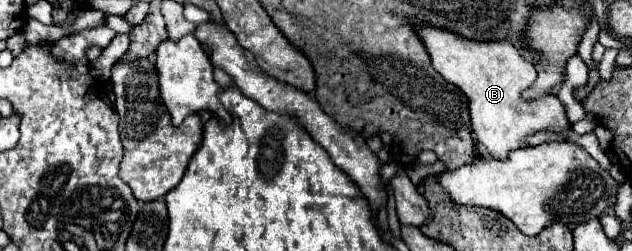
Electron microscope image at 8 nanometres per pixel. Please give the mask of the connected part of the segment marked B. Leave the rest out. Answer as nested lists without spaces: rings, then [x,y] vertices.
[[[415,17],[407,19],[409,25],[417,31],[417,35],[421,37],[421,43],[425,45],[433,69],[449,83],[453,83],[455,87],[459,87],[467,101],[469,101],[469,117],[471,117],[471,129],[473,129],[473,141],[491,157],[495,159],[505,159],[509,151],[519,149],[521,147],[521,139],[529,133],[541,131],[541,129],[555,129],[561,131],[567,127],[567,115],[565,115],[565,107],[561,105],[561,101],[555,95],[545,95],[541,99],[535,101],[525,101],[521,99],[521,91],[531,87],[533,81],[537,79],[537,71],[531,65],[531,61],[525,61],[525,57],[519,53],[519,49],[515,49],[513,43],[509,41],[469,41],[465,37],[461,37],[459,33],[453,33],[449,29],[441,29],[429,23],[421,23]]]

